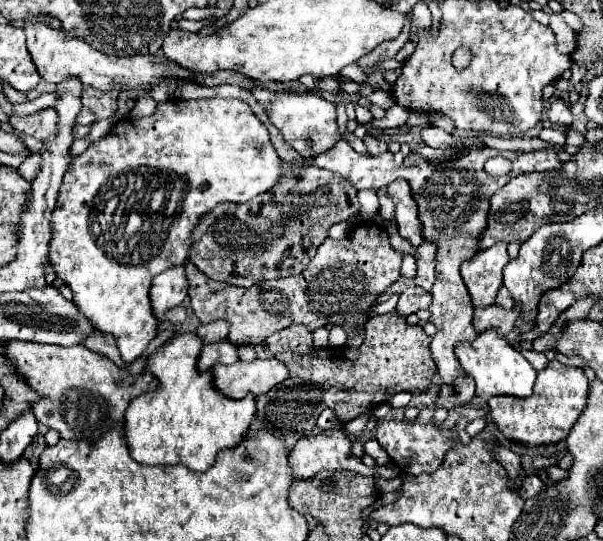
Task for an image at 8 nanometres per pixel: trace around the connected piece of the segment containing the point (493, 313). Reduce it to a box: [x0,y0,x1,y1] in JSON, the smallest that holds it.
[472,305,520,337]

